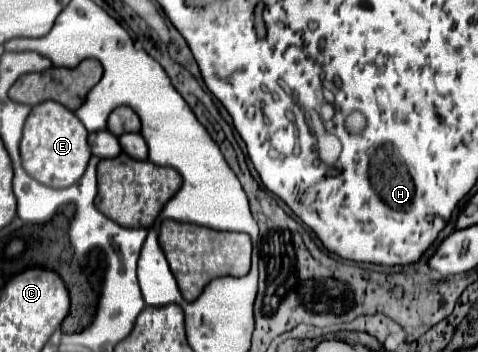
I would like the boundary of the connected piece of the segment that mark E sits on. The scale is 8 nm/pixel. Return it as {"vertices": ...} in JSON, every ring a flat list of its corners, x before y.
{"vertices":[[44,101,42,105,34,105,24,123,24,133,20,141,20,159,24,171,48,187,70,187,82,177,90,159,86,137,86,127,64,105,56,101]]}

